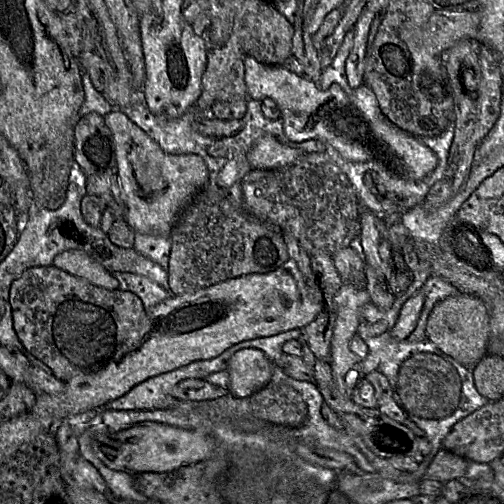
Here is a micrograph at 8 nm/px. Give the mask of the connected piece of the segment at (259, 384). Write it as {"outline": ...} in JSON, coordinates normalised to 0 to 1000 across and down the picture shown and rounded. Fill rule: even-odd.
{"outline":[[[508,690],[468,696],[454,712],[454,782],[472,790],[498,788],[536,760],[544,716]]]}

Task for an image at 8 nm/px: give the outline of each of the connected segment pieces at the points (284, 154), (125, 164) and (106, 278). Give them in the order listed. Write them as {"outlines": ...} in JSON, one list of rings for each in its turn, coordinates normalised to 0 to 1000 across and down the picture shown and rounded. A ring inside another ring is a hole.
{"outlines":[[[[516,272],[490,304],[490,315],[502,335],[556,333],[593,319],[603,300],[558,286],[544,272]]],[[[236,216],[208,228],[206,240],[226,280],[230,347],[250,405],[248,440],[268,462],[335,468],[359,421],[411,363],[411,333],[403,315],[387,306],[325,302]]],[[[133,496],[105,514],[103,528],[212,575],[232,575],[234,558],[202,526],[161,496]]]]}

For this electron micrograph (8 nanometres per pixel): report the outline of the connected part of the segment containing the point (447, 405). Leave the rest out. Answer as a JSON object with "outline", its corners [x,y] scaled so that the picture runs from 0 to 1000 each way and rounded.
{"outline":[[[802,500],[802,504],[812,530],[821,540],[817,562],[804,583],[782,591],[772,613],[754,613],[740,603],[724,603],[714,615],[714,641],[706,663],[722,675],[738,702],[750,704],[748,734],[768,748],[778,774],[778,790],[806,825],[841,855],[855,881],[853,899],[829,921],[829,929],[804,942],[804,948],[813,954],[833,956],[843,948],[851,921],[877,889],[879,871],[897,847],[966,802],[970,794],[948,778],[940,760],[938,730],[915,722],[897,706],[881,700],[849,671],[833,679],[812,679],[808,673],[788,675],[778,669],[776,653],[796,613],[859,546],[851,520],[835,516],[829,520],[823,500]]]}

